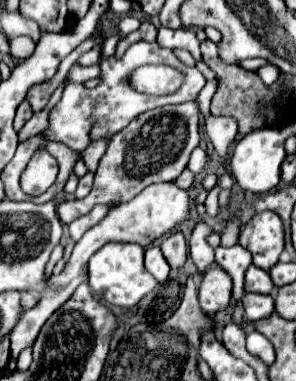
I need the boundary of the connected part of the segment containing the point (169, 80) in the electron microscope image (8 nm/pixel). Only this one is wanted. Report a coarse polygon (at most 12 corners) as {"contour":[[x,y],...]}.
{"contour":[[150,64],[132,74],[136,90],[168,94],[182,84],[174,68]]}

